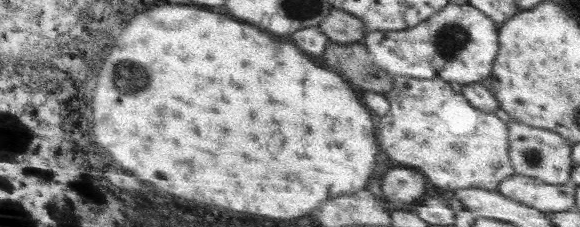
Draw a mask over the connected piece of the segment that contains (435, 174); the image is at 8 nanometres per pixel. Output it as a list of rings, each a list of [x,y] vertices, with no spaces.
[[[392,77],[390,93],[382,93],[388,99],[388,113],[380,117],[378,139],[388,159],[400,163],[404,169],[422,173],[434,187],[444,191],[456,191],[466,187],[496,191],[498,183],[514,175],[508,159],[508,133],[494,113],[472,107],[462,93],[454,93],[448,81],[442,79],[414,79],[414,77]]]

